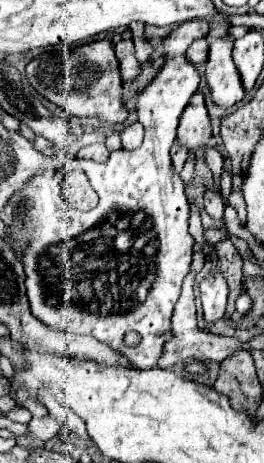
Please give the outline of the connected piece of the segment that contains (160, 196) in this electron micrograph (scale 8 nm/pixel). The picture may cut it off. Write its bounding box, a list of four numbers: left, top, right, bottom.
[24,19,208,369]

